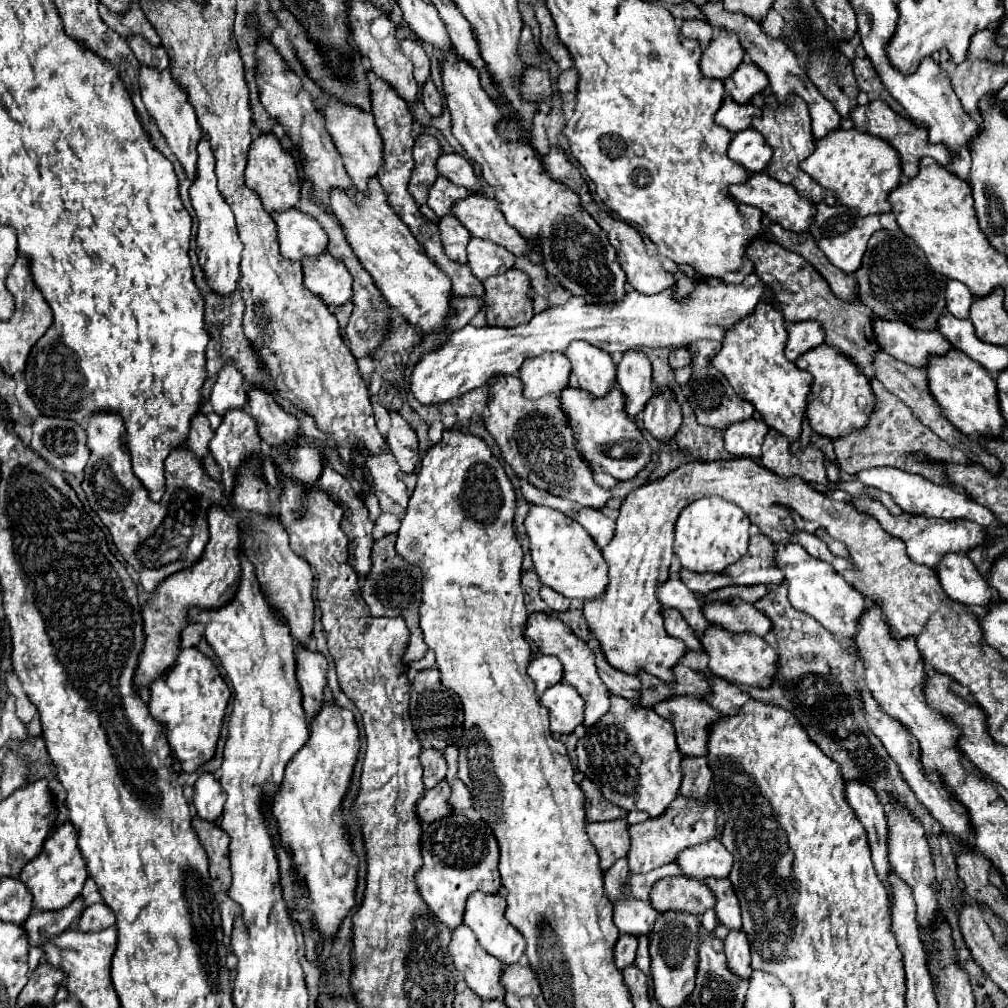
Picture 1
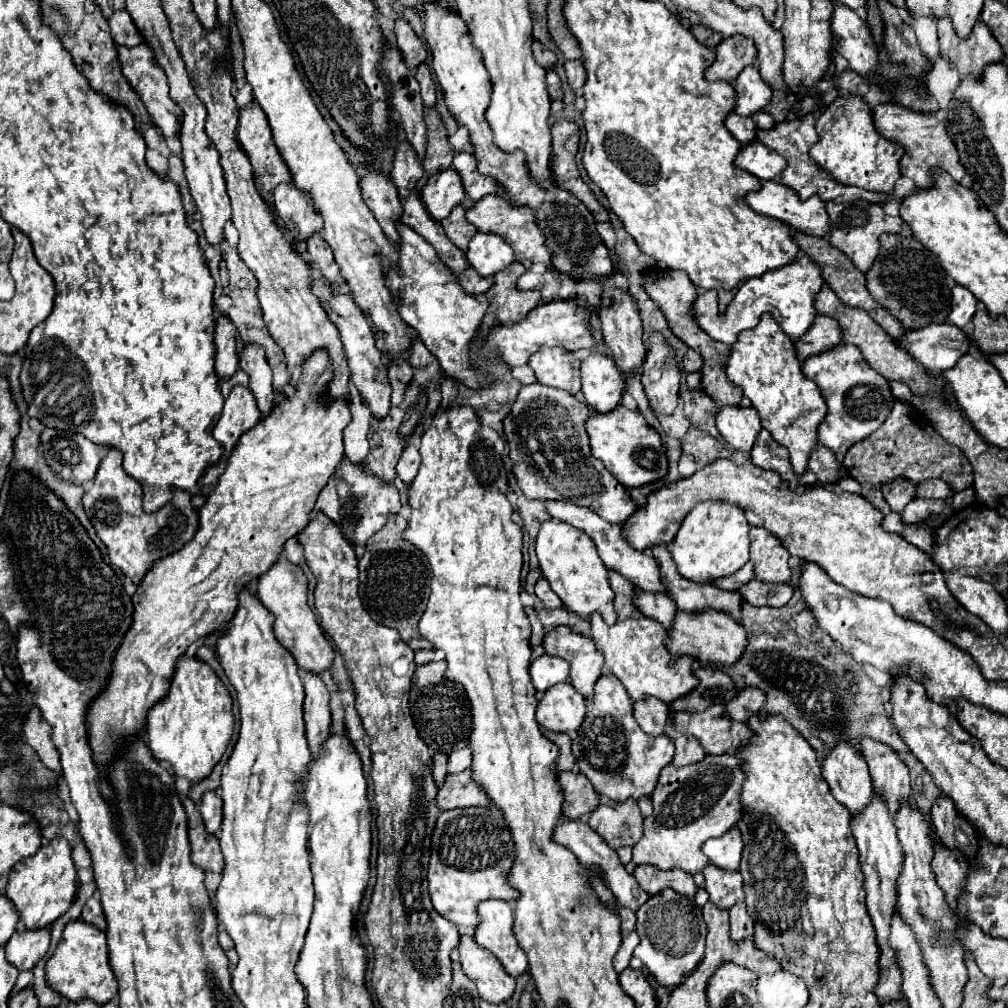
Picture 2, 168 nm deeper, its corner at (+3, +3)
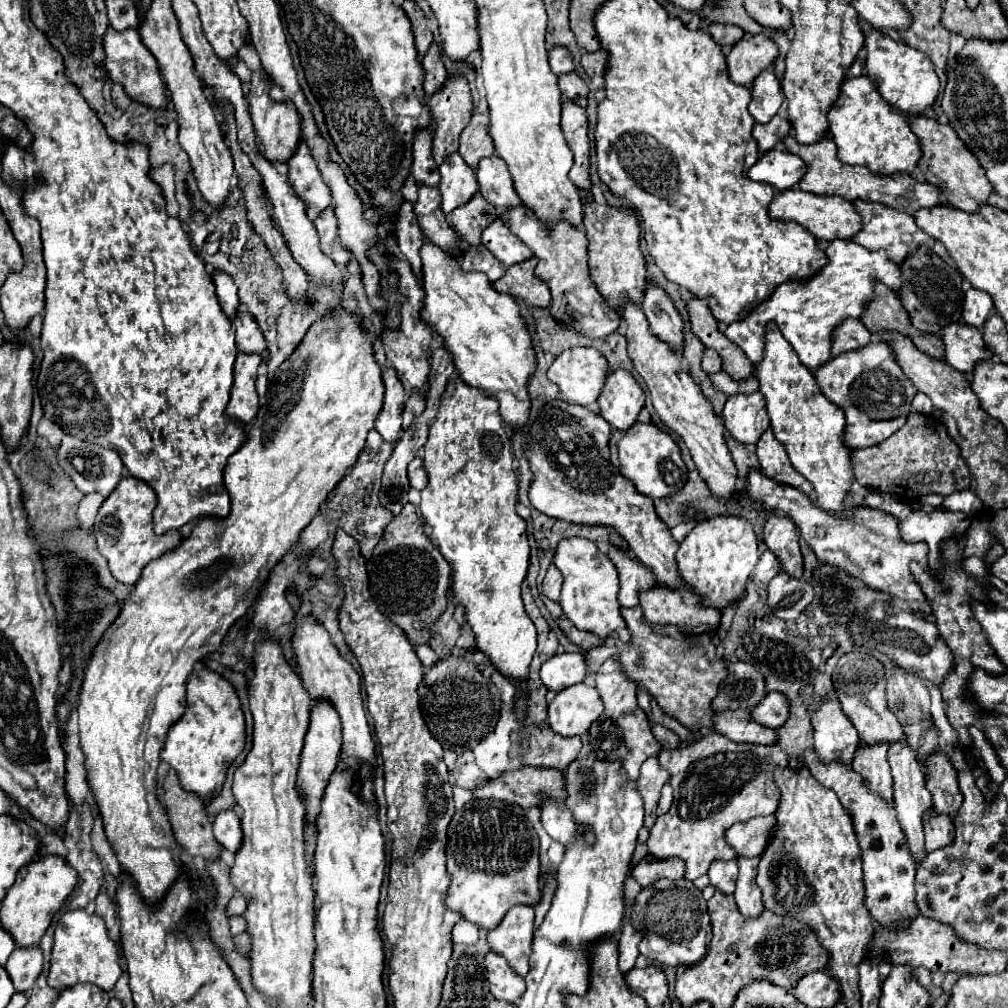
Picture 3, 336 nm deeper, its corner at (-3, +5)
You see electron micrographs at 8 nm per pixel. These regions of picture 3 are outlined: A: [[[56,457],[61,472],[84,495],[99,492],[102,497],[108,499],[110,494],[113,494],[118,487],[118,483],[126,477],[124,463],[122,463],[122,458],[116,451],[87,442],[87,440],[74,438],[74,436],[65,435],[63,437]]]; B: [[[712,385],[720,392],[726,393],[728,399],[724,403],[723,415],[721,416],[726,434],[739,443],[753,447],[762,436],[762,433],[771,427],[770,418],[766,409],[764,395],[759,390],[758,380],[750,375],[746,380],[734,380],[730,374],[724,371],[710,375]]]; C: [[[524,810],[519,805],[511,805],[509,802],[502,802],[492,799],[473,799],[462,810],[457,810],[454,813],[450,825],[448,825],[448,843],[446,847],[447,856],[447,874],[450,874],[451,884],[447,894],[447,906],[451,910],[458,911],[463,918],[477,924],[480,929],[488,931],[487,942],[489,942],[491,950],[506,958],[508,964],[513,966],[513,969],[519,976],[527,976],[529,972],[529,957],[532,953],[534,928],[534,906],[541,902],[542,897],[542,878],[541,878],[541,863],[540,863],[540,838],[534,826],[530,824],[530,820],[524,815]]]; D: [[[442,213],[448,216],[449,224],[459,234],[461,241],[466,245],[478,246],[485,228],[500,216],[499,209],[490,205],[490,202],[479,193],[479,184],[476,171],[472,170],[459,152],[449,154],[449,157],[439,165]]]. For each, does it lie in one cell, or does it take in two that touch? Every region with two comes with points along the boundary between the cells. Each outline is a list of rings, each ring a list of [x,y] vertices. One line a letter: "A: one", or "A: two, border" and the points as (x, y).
A: one
B: two, border (758, 389), (743, 392), (728, 396)
C: two, border (533, 907), (527, 904), (513, 905), (501, 921), (488, 931)
D: two, border (478, 193), (466, 203), (456, 207), (448, 216)

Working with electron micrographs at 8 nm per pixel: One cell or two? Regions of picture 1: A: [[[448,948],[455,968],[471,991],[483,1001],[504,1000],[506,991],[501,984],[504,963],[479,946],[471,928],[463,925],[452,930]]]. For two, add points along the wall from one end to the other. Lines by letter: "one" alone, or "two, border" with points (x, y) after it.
A: one

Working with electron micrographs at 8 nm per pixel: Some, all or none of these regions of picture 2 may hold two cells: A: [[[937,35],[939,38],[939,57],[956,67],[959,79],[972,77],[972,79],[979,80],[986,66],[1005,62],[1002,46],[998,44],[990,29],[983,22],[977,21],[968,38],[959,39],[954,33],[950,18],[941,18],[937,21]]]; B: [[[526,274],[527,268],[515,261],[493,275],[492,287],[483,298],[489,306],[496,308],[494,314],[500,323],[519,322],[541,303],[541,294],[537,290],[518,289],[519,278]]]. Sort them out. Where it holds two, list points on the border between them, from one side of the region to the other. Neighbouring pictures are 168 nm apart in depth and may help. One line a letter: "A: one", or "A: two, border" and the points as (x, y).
A: one
B: one

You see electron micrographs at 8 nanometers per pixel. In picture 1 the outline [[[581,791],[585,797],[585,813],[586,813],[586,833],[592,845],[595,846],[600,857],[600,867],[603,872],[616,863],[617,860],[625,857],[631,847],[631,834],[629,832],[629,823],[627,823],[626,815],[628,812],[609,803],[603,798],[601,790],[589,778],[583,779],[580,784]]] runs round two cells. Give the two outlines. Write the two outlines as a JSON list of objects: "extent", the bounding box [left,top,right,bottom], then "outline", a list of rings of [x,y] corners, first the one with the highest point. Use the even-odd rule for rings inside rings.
[{"extent":[580,778,628,822],"outline":[[[589,778],[581,781],[580,788],[585,797],[586,822],[609,821],[626,817],[628,812],[603,798],[599,787]]]},{"extent":[586,818,631,872],"outline":[[[627,818],[609,821],[586,822],[586,833],[600,857],[600,867],[603,872],[625,857],[631,847],[631,834]]]}]

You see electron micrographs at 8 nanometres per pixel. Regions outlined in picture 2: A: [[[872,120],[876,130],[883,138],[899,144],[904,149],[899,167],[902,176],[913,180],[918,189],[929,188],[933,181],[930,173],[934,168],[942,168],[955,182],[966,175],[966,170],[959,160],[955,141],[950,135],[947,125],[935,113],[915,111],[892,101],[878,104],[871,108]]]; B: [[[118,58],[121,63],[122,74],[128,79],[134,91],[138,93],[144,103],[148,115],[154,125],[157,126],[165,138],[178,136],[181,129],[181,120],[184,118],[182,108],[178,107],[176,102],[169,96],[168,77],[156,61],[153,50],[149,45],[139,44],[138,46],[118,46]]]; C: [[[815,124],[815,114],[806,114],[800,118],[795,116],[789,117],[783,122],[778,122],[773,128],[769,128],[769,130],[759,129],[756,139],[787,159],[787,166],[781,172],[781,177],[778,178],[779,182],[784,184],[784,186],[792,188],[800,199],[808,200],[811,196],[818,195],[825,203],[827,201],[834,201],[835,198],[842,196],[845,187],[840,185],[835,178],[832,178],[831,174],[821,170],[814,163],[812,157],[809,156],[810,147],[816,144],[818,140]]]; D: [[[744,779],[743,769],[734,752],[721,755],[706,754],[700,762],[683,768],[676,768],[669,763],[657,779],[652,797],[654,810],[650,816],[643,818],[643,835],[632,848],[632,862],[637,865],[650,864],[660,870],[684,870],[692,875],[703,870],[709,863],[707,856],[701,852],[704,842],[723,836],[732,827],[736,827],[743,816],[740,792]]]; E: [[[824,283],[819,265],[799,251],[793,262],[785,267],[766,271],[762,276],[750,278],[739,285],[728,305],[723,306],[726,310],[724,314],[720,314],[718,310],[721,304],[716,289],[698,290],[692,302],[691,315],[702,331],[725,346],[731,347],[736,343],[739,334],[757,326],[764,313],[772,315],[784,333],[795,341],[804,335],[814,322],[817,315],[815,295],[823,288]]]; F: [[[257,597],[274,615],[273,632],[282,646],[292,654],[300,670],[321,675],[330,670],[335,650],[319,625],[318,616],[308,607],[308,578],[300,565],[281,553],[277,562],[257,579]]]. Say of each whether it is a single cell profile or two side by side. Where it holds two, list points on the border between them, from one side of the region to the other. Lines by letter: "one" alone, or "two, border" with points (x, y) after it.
A: one
B: one
C: one
D: one
E: one
F: one

